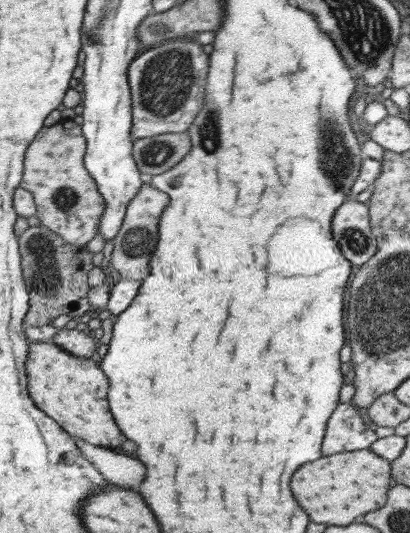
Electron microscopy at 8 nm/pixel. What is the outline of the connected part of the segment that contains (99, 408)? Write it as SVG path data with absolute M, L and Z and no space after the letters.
M55 342L29 344L29 392L36 405L61 423L69 434L95 446L117 449L127 442L127 436L115 420L108 392L110 378L92 358L75 356Z

